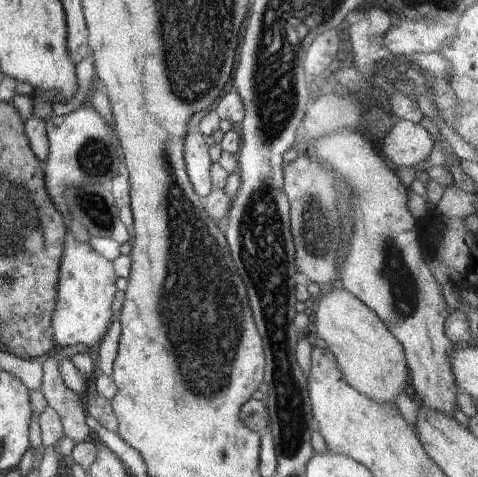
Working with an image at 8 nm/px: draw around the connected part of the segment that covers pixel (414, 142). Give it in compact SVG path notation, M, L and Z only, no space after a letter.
M400 120L395 121L392 130L386 134L381 150L388 156L388 159L392 160L397 168L410 168L422 161L426 161L431 155L433 146L434 141L426 128L416 123Z

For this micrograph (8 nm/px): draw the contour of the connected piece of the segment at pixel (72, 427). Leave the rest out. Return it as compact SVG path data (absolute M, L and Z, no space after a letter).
M77 344L67 347L57 347L42 364L43 378L40 391L46 403L56 410L62 424L62 434L76 444L94 441L93 430L86 424L87 412L84 403L76 394L66 387L60 375L58 364L62 360L70 360L76 354L86 354L89 347Z

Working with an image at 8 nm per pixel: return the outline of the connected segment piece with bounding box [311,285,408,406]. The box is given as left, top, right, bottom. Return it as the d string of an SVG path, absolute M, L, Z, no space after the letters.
M334 285L316 304L311 327L328 344L348 384L374 402L394 406L398 395L405 392L408 380L403 347L368 306Z

